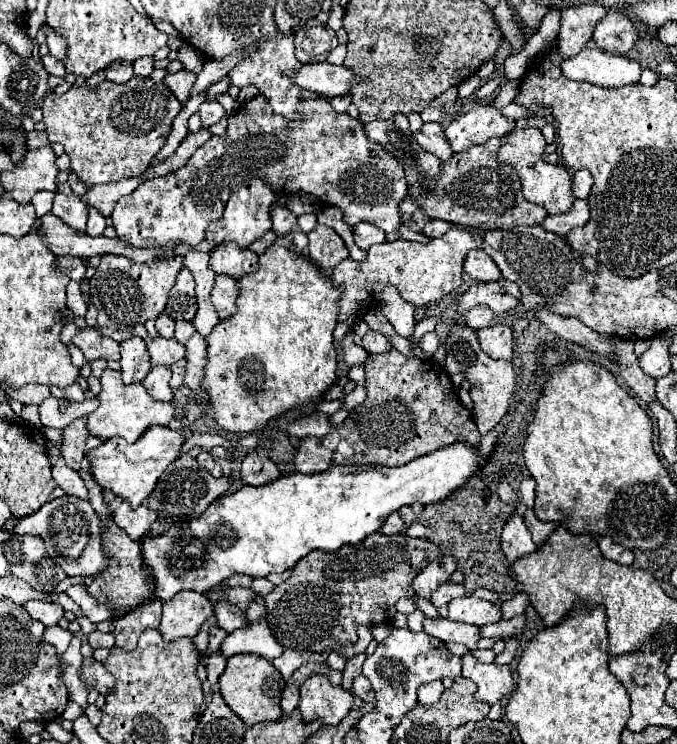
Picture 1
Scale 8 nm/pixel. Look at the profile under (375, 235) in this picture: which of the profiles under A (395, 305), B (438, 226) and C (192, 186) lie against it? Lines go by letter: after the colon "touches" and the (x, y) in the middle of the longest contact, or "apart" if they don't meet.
A: apart
B: apart
C: touches (374, 225)

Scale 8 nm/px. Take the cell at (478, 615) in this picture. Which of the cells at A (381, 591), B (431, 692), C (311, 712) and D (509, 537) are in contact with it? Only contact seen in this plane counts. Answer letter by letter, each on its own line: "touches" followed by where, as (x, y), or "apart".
A: apart
B: apart
C: apart
D: apart

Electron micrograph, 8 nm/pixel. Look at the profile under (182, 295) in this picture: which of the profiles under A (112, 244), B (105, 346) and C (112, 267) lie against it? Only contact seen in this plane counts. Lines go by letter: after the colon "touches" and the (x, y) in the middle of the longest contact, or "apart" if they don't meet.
A: apart
B: apart
C: touches (170, 288)

